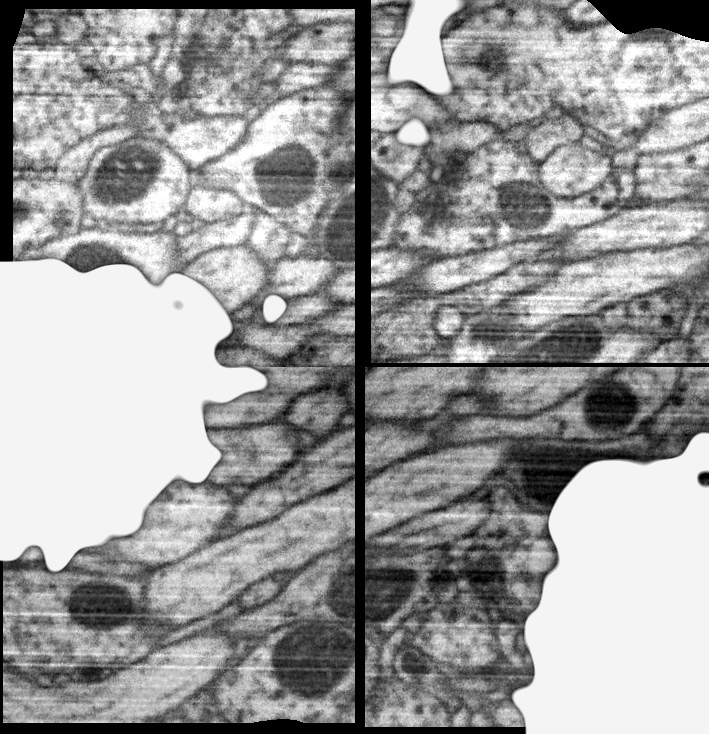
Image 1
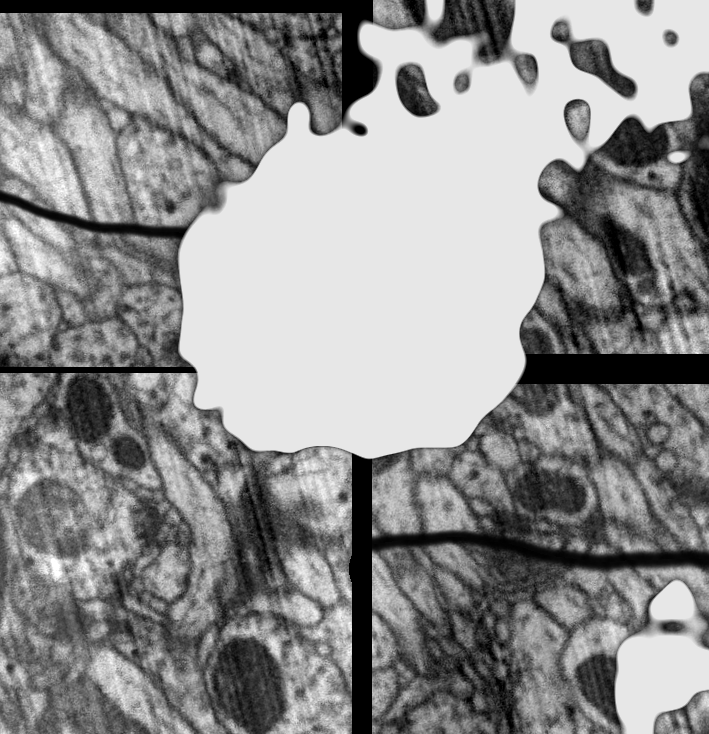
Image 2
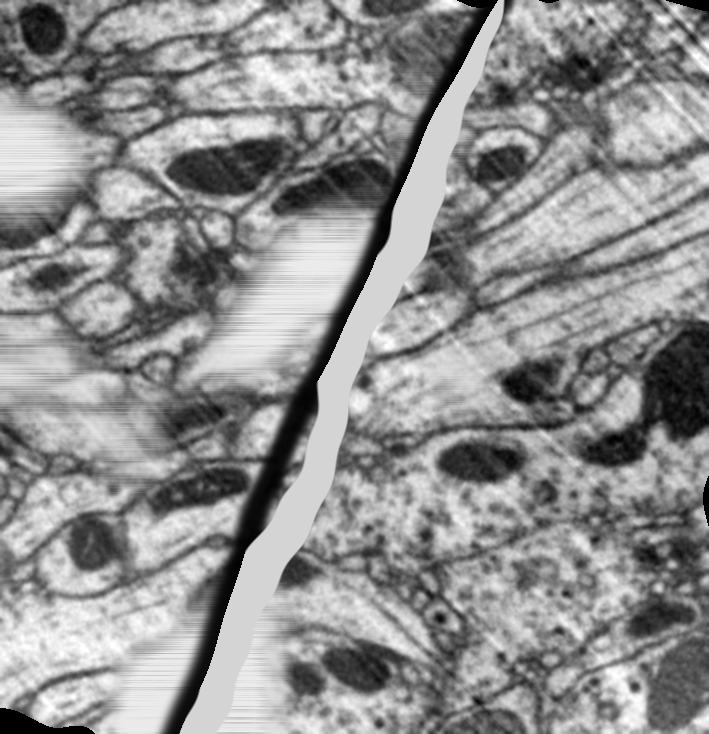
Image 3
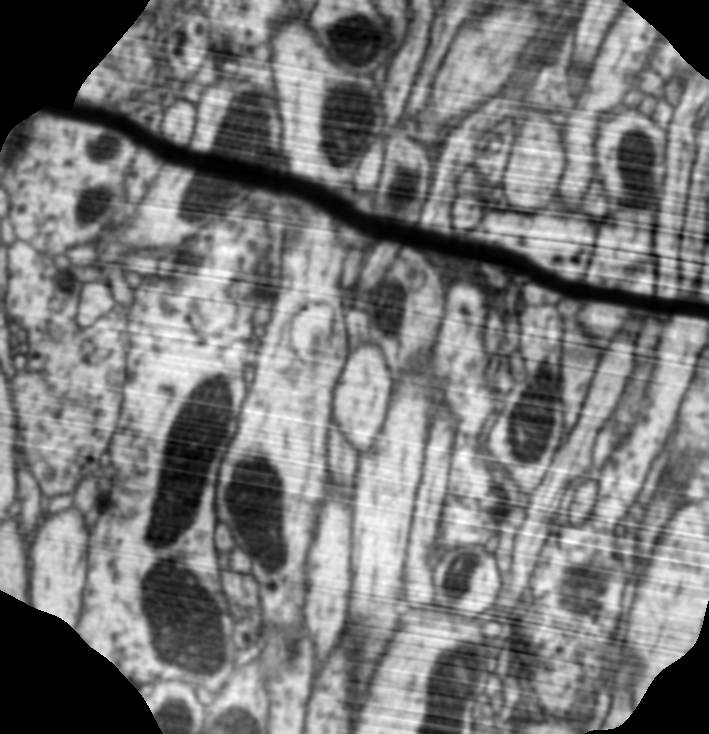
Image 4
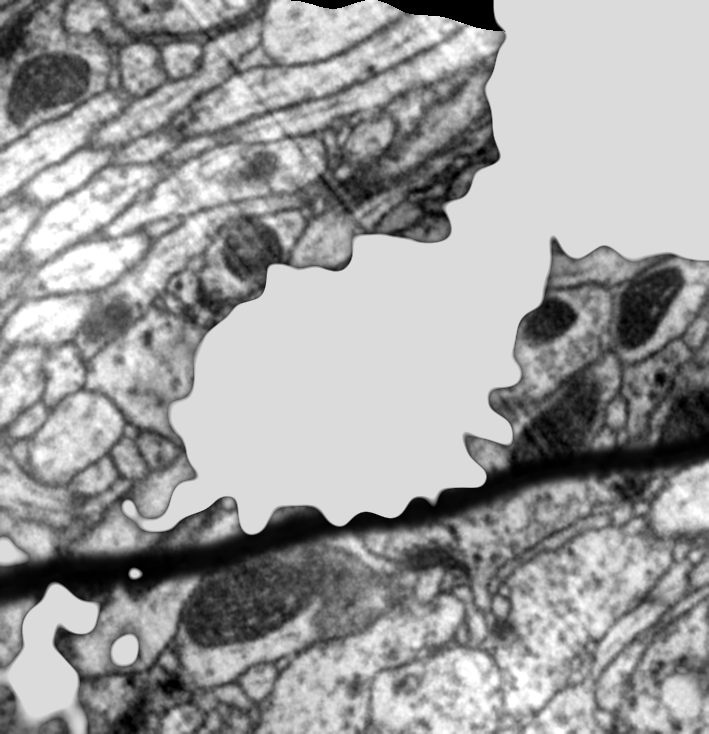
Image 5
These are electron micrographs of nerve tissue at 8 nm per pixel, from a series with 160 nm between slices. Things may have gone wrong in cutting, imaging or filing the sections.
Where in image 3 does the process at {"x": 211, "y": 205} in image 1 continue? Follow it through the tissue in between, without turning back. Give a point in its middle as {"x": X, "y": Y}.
{"x": 218, "y": 228}

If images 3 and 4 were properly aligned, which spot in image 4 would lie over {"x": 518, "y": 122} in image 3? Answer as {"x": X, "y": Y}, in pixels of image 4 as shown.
{"x": 480, "y": 627}

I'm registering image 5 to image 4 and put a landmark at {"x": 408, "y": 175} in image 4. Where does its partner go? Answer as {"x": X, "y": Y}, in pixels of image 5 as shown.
{"x": 182, "y": 532}

